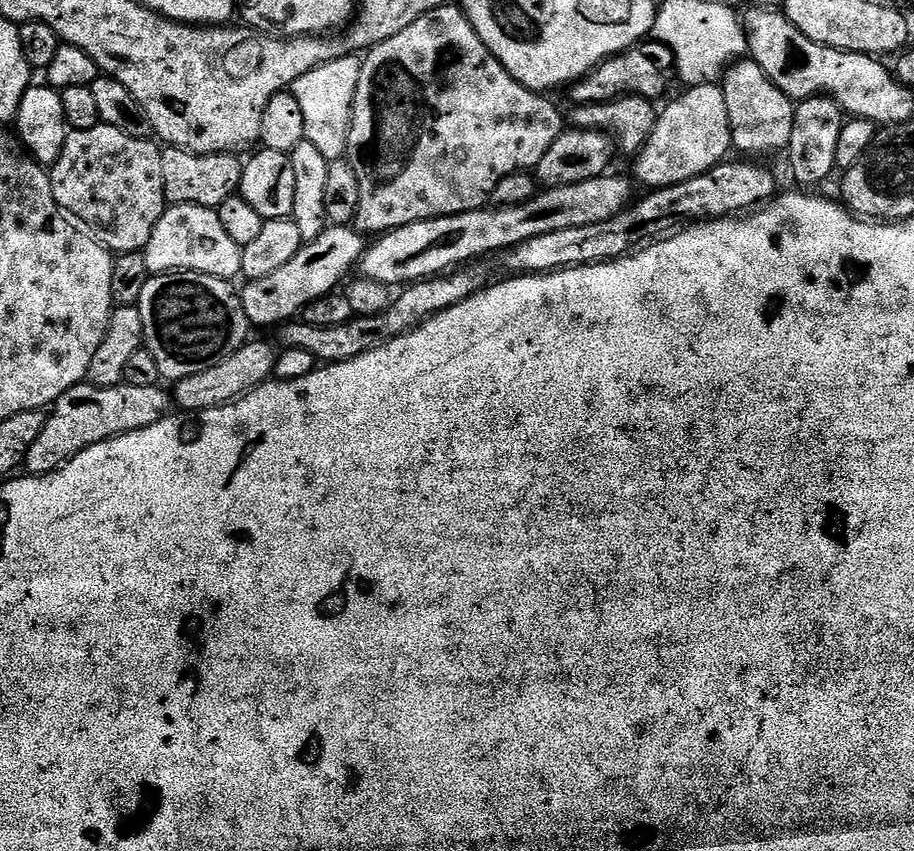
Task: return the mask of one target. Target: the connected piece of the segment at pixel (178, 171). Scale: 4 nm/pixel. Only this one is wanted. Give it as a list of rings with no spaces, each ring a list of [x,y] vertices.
[[[165,147],[162,151],[162,182],[164,199],[169,205],[193,204],[203,208],[219,209],[226,198],[240,191],[244,165],[239,155],[230,152],[198,154],[181,148]]]

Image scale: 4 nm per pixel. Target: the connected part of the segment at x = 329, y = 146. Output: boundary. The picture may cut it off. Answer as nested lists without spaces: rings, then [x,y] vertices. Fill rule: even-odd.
[[[349,54],[326,62],[293,82],[291,91],[298,98],[298,106],[302,109],[302,118],[306,118],[305,140],[314,142],[322,158],[327,160],[345,159],[348,151],[348,135],[352,121],[352,103],[358,90],[361,57]]]

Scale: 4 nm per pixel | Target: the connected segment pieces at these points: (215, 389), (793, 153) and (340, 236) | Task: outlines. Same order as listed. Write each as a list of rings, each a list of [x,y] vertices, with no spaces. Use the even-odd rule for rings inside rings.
[[[249,339],[234,354],[222,358],[214,366],[206,370],[198,370],[198,374],[190,374],[186,378],[175,381],[174,404],[181,413],[201,412],[217,408],[223,404],[231,404],[240,396],[246,395],[258,385],[265,383],[275,373],[277,349],[272,349],[264,340]]]
[[[811,96],[805,100],[799,101],[795,105],[792,113],[792,133],[790,134],[790,142],[786,149],[788,155],[788,164],[792,167],[792,176],[797,180],[797,185],[803,186],[805,189],[815,189],[815,184],[820,184],[827,178],[836,168],[836,150],[838,148],[838,134],[844,129],[846,123],[846,113],[841,108],[837,100],[831,96]]]
[[[329,226],[318,238],[304,242],[286,266],[274,270],[274,274],[266,274],[266,278],[247,281],[240,292],[240,301],[249,325],[253,329],[283,326],[297,319],[310,302],[337,291],[336,283],[359,265],[366,251],[364,240],[355,227]]]

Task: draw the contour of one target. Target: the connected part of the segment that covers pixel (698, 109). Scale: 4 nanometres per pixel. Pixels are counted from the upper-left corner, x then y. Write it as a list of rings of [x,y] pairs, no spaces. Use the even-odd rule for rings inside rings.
[[[719,83],[698,84],[684,90],[677,100],[670,101],[657,115],[648,141],[634,157],[635,179],[640,179],[648,190],[674,186],[711,173],[712,167],[721,163],[731,148],[732,127],[726,114],[723,87]]]

